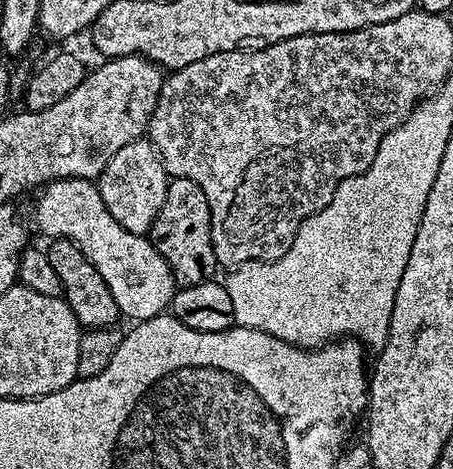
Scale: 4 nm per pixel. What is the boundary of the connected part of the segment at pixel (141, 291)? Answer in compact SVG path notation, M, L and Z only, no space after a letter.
M58 178L40 191L33 206L33 222L46 234L46 239L66 238L74 242L95 264L103 284L111 288L115 304L122 315L133 318L134 323L158 318L173 305L173 295L179 287L171 268L163 256L143 234L127 232L103 204L103 196L88 178Z

